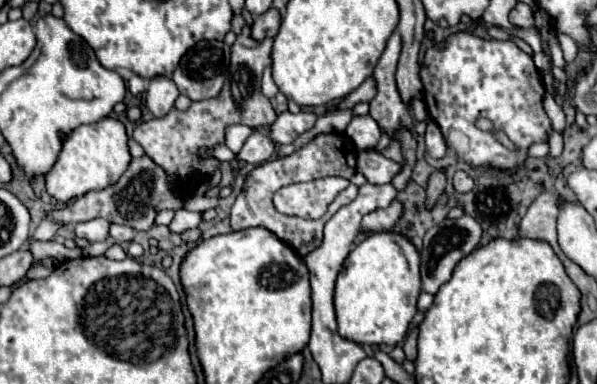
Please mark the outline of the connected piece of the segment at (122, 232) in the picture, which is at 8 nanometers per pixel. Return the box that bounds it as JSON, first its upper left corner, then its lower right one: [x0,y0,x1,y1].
[110,224,134,244]

